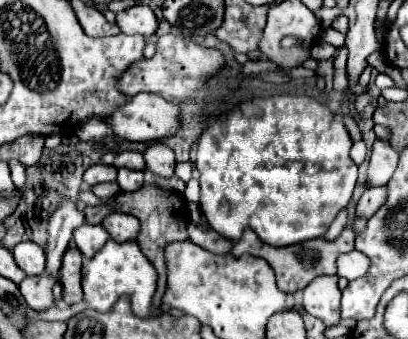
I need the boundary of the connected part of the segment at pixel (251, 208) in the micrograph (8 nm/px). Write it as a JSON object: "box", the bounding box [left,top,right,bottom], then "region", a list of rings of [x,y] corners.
{"box":[195,94,357,246],"region":[[[281,94],[281,96],[271,96],[265,100],[255,100],[254,98],[243,102],[229,114],[217,118],[209,128],[205,128],[197,142],[195,164],[201,174],[201,178],[199,178],[199,182],[201,182],[201,212],[207,218],[207,222],[211,224],[211,228],[229,240],[239,240],[239,236],[243,234],[245,228],[251,228],[265,244],[271,244],[271,246],[291,246],[291,244],[299,244],[299,242],[305,242],[311,238],[321,238],[321,236],[325,236],[325,232],[327,232],[329,224],[335,220],[335,216],[349,204],[355,182],[357,182],[357,166],[349,158],[351,146],[353,146],[353,140],[351,140],[345,124],[339,120],[339,116],[335,112],[331,112],[325,104],[321,104],[315,98]]]}

